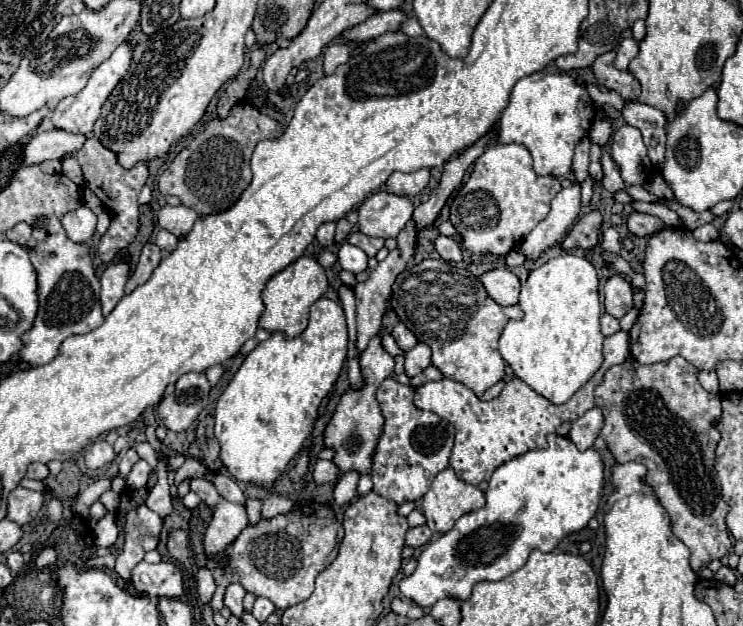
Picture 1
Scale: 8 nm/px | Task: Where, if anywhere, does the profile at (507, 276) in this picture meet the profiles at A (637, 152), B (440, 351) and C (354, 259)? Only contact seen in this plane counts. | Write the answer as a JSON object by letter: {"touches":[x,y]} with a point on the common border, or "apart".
{"A":"apart","B":{"touches":[492,298]},"C":"apart"}

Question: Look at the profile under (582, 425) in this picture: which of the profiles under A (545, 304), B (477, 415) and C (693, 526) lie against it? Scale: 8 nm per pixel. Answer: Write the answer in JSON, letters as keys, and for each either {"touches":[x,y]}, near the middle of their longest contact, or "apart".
{"A":"apart","B":{"touches":[583,414]},"C":{"touches":[603,417]}}

